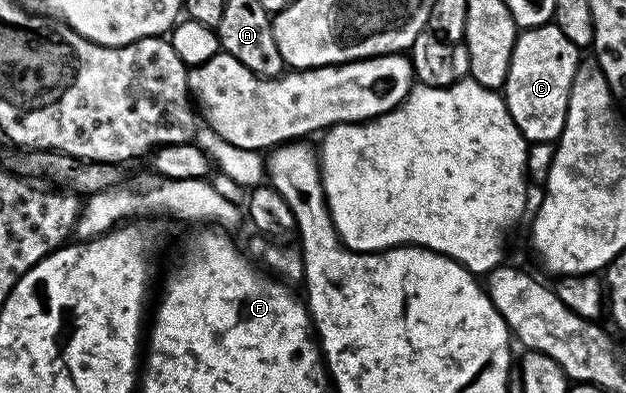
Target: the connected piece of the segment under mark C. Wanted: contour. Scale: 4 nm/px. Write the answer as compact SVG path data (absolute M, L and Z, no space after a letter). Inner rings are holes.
M554 22L546 23L543 27L529 27L516 34L505 84L505 98L509 113L528 144L554 144L565 129L569 93L580 58L580 48L575 47L573 41L569 41L569 37L555 27Z

